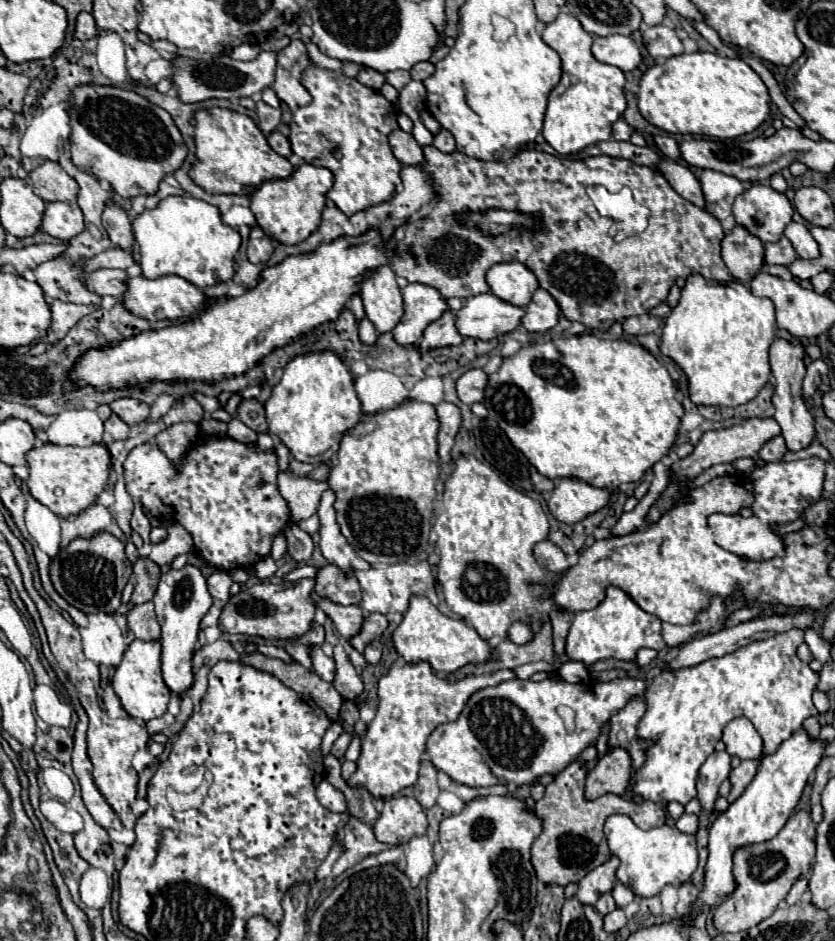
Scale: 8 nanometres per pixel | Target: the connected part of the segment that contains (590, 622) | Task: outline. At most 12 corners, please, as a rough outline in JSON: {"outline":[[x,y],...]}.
{"outline":[[622,589],[574,615],[566,655],[592,665],[666,647]]}

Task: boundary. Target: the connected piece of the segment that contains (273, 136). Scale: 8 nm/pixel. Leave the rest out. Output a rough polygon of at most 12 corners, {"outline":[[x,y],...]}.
{"outline":[[280,131],[268,135],[270,145],[278,155],[292,155],[290,143]]}

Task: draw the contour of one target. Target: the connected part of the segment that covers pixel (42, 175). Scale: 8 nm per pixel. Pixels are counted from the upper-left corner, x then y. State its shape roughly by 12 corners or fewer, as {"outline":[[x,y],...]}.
{"outline":[[54,161],[30,173],[34,193],[76,205],[78,183]]}

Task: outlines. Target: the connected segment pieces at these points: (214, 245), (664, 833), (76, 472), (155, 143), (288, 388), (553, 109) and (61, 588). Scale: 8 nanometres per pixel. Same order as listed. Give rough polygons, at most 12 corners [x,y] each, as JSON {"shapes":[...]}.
{"shapes":[[[166,197],[132,221],[146,279],[234,277],[218,207]],[[626,815],[604,825],[616,877],[642,897],[698,867],[696,839],[642,831]],[[102,443],[28,451],[30,495],[62,517],[102,493]],[[134,91],[70,95],[72,163],[124,199],[156,193],[188,153]],[[330,351],[294,357],[264,403],[268,433],[324,463],[360,423]],[[570,13],[542,41],[562,59],[544,139],[562,155],[610,139],[624,73]],[[76,537],[50,561],[54,589],[112,615],[130,579],[124,543]]]}

